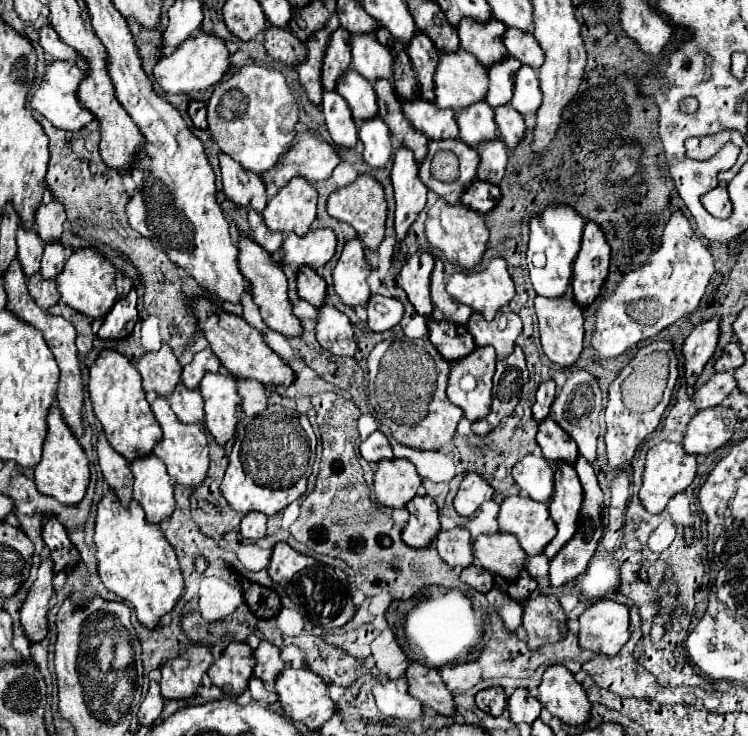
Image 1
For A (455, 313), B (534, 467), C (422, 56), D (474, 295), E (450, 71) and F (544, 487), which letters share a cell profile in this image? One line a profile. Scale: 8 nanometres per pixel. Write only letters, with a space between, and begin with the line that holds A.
A
B F
C
D
E

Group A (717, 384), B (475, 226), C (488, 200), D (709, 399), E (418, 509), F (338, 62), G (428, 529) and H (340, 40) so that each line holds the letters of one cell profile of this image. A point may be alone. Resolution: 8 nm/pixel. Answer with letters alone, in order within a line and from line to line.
A D
B
C
E G
F H

